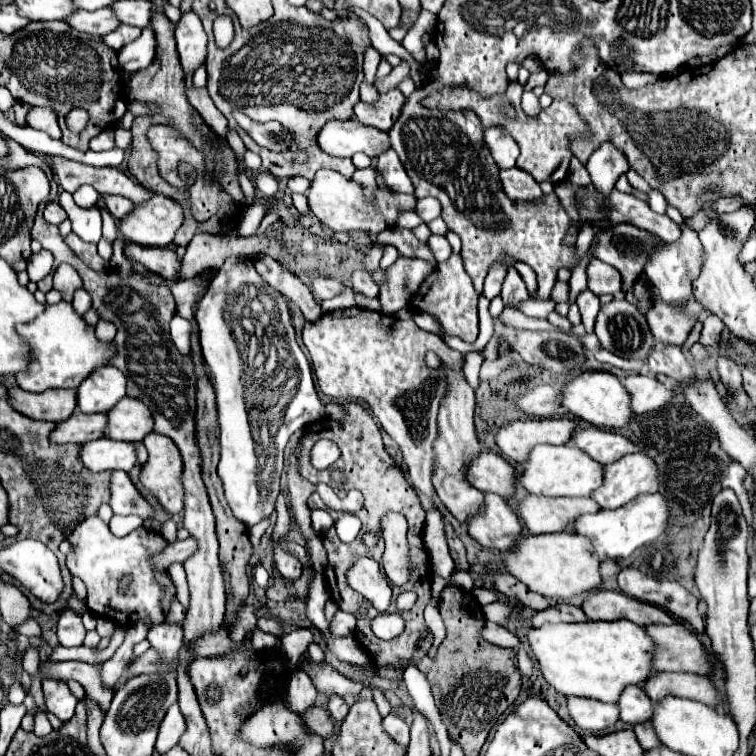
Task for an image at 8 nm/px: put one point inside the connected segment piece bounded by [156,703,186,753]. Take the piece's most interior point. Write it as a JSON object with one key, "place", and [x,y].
{"place":[173,725]}

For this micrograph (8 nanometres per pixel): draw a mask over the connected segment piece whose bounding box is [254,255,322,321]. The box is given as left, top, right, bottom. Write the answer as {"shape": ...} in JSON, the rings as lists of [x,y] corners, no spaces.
{"shape":[[[258,255],[254,259],[254,265],[256,265],[256,271],[260,271],[260,275],[268,281],[268,285],[278,289],[286,299],[290,299],[304,313],[304,317],[308,321],[320,319],[320,315],[322,315],[320,305],[314,301],[308,285],[304,285],[294,273],[284,269],[270,255]]]}

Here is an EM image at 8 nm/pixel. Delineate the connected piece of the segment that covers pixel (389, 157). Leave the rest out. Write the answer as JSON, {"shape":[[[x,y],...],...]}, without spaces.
{"shape":[[[386,149],[384,153],[380,153],[376,161],[378,161],[376,169],[380,171],[380,175],[384,177],[386,185],[392,191],[396,191],[396,193],[410,193],[410,195],[414,193],[414,185],[412,185],[410,177],[406,175],[398,155],[392,149]]]}

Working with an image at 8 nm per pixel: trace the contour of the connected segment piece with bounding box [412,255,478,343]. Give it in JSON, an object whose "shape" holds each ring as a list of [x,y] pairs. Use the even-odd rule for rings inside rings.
{"shape":[[[452,255],[452,259],[444,261],[442,271],[436,271],[436,275],[430,275],[422,283],[422,287],[416,293],[416,297],[412,299],[414,307],[434,315],[442,323],[446,333],[458,335],[466,343],[474,343],[476,337],[478,337],[478,311],[476,311],[476,303],[478,303],[478,293],[474,291],[474,285],[470,281],[468,273],[462,267],[460,255]]]}

